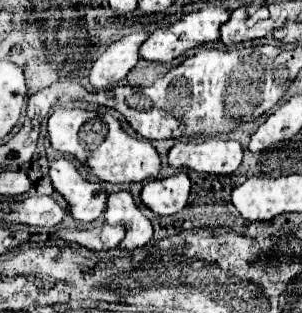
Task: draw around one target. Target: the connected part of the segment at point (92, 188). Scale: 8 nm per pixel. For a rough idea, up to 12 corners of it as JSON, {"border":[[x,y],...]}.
{"border":[[53,161],[49,177],[73,219],[91,223],[107,193],[71,161]]}

